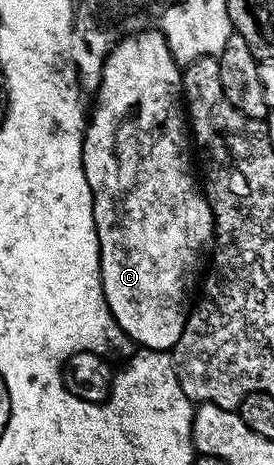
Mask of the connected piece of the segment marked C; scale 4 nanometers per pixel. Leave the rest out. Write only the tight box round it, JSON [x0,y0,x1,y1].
[82,28,216,351]

